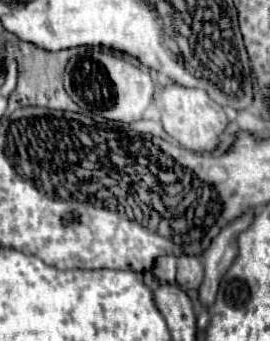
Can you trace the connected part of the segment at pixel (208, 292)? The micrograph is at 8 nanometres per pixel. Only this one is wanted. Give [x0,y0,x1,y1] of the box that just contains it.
[199,212,253,308]

